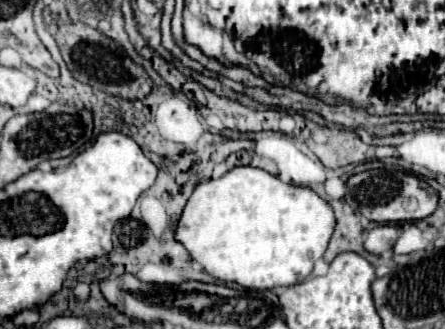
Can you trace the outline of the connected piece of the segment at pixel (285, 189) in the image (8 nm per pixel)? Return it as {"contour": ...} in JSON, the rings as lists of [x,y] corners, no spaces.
{"contour":[[[235,167],[219,179],[203,181],[189,197],[177,229],[175,239],[187,249],[205,273],[225,283],[237,283],[245,289],[265,291],[281,285],[295,285],[311,275],[313,263],[323,257],[333,235],[333,209],[315,191],[293,183],[283,183],[275,175],[255,167]]]}

